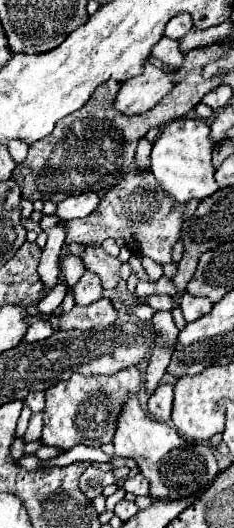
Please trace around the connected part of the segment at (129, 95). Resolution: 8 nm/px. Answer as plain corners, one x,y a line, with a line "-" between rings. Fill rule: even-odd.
145,62
143,74
121,84
113,106
123,114
141,114
153,108
167,92
173,90
173,72
163,72
151,62

